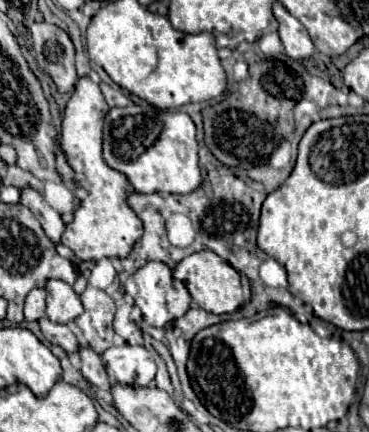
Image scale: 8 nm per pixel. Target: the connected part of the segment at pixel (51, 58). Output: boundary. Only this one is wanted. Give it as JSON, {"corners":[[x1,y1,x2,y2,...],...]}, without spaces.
{"corners":[[35,23,31,27,35,61,53,79,59,93,71,93,77,81,75,49,69,35,57,25]]}

